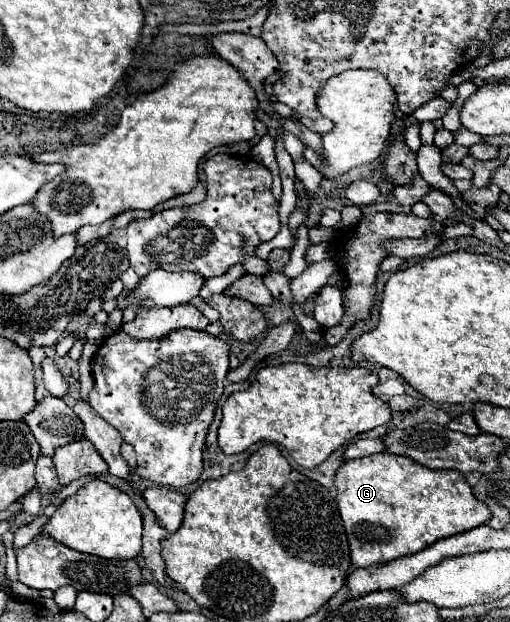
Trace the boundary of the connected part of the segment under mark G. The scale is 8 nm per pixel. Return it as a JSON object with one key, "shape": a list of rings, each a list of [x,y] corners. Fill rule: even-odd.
{"shape":[[[376,454],[376,460],[370,456],[348,460],[338,468],[334,486],[338,490],[336,504],[350,542],[350,562],[354,568],[370,568],[374,564],[384,564],[416,554],[442,538],[466,532],[490,520],[490,510],[474,498],[472,488],[464,476],[452,470],[424,468],[410,462],[406,456]]]}

